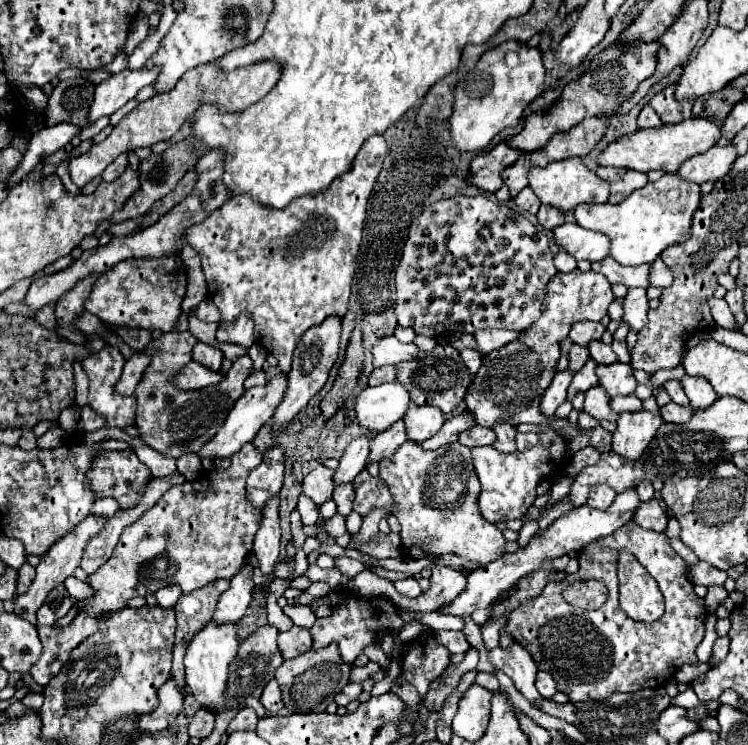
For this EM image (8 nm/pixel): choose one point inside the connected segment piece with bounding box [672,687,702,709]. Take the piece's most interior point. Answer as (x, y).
(688, 700)

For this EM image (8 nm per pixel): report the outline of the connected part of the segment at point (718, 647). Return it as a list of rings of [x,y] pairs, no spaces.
[[[718,637],[716,643],[714,643],[714,653],[712,653],[712,665],[720,663],[726,655],[728,655],[728,645],[730,645],[730,639],[728,637]]]

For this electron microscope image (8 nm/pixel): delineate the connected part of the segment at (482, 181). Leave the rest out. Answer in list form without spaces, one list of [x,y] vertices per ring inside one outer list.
[[[500,143],[496,145],[492,151],[476,155],[470,163],[470,183],[474,183],[476,187],[496,193],[504,181],[502,181],[502,171],[506,167],[510,167],[514,161],[518,161],[518,157],[522,155],[522,151],[512,149],[508,143]]]

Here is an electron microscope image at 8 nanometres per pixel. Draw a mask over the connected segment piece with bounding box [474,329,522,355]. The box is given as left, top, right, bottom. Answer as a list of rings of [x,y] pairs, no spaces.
[[[484,329],[480,333],[476,333],[476,341],[478,341],[478,347],[480,347],[480,353],[486,355],[490,351],[496,351],[498,347],[514,341],[518,335],[522,335],[522,331],[496,331],[496,329]]]

